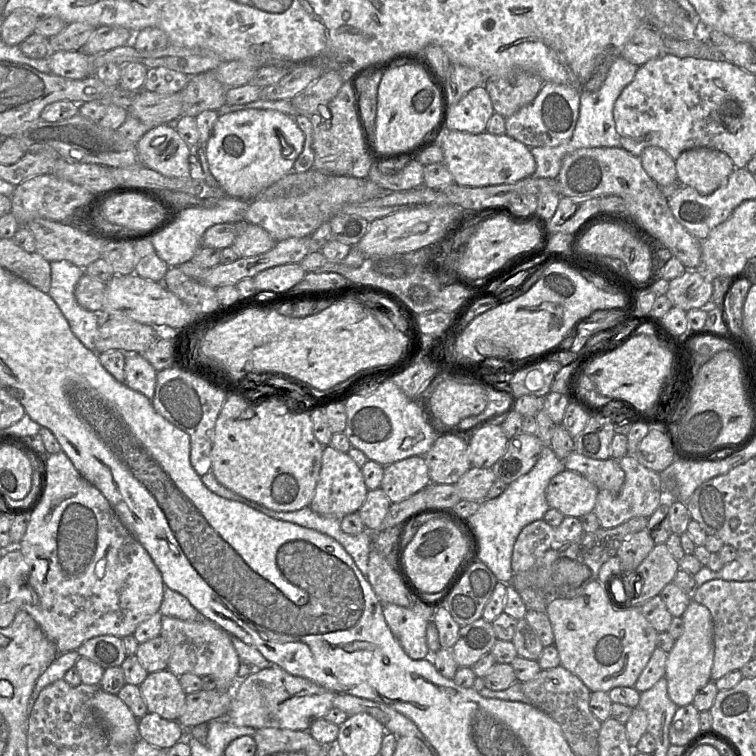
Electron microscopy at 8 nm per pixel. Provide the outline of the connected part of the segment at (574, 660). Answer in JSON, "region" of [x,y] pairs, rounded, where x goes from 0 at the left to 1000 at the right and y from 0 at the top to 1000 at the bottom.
{"region":[[[791,767],[780,770],[763,790],[724,792],[722,812],[730,827],[731,853],[738,860],[741,880],[762,893],[782,915],[839,909],[869,856],[870,841],[847,803],[812,798]]]}

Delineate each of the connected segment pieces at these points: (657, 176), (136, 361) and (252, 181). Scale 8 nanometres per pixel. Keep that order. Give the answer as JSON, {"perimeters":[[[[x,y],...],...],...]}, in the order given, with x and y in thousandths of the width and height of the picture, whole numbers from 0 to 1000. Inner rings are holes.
{"perimeters":[[[[870,193],[854,194],[847,205],[857,231],[873,246],[885,246],[897,239],[894,212]]],[[[169,467],[165,481],[165,509],[201,529],[209,491],[184,467]]],[[[325,144],[291,152],[270,200],[276,226],[298,257],[332,266],[388,225],[402,185],[389,155],[365,146]]]]}

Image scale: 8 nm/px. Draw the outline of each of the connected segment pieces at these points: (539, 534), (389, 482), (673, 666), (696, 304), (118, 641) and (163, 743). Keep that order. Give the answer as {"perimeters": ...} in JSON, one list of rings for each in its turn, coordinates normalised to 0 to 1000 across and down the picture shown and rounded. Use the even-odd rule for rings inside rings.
{"perimeters":[[[[758,683],[747,684],[738,696],[729,696],[718,687],[696,694],[685,708],[679,724],[676,747],[680,759],[698,755],[722,729],[738,728],[746,721],[753,721],[765,714],[771,705],[767,687]]],[[[542,603],[508,616],[503,646],[517,665],[525,665],[567,640],[566,616],[560,603]]],[[[914,794],[901,817],[903,836],[884,862],[880,881],[884,921],[897,935],[914,931],[921,917],[940,899],[944,870],[943,821],[937,804]]],[[[909,356],[907,360],[885,372],[881,388],[889,403],[905,411],[934,407],[940,403],[943,377],[940,365],[929,357]]],[[[149,840],[123,843],[101,860],[107,869],[120,873],[136,885],[160,881],[169,868],[161,844]]],[[[196,942],[183,952],[184,976],[216,993],[245,978],[246,966],[233,952]]]]}

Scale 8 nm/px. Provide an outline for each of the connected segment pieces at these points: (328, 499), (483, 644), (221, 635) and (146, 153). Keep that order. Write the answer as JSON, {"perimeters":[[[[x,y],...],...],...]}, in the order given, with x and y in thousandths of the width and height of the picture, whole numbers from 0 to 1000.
{"perimeters":[[[[429,590],[426,616],[410,672],[426,683],[452,687],[460,680],[472,679],[484,661],[487,647],[478,619],[459,598],[439,590]]],[[[639,817],[611,828],[603,851],[597,856],[606,882],[624,882],[648,862],[656,847],[651,824]]],[[[222,815],[214,817],[214,832],[212,840],[220,847],[224,856],[225,870],[221,885],[225,889],[235,896],[245,890],[254,890],[265,896],[283,893],[287,897],[286,911],[291,915],[307,917],[308,923],[308,913],[315,905],[313,889],[316,886],[317,872],[306,849],[306,840],[274,819],[243,821]]],[[[220,164],[197,171],[180,189],[184,216],[220,234],[253,235],[250,192]]]]}

